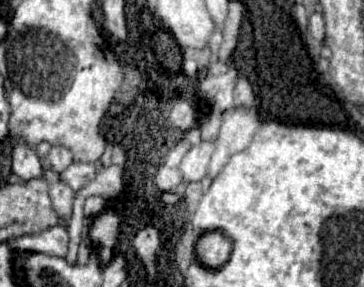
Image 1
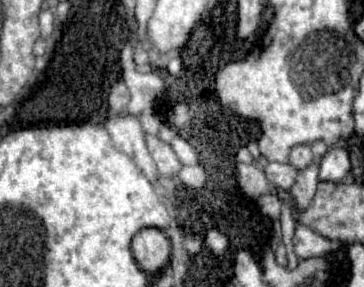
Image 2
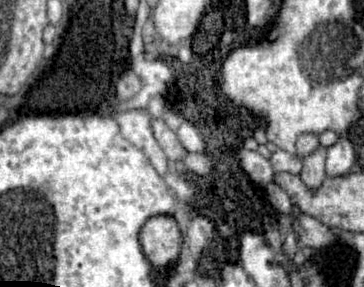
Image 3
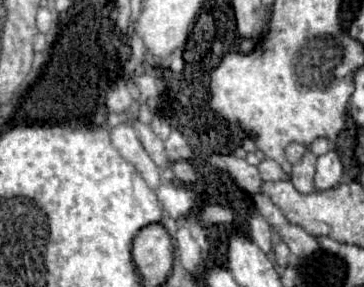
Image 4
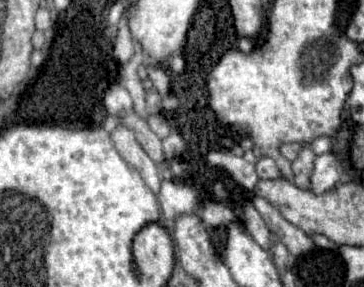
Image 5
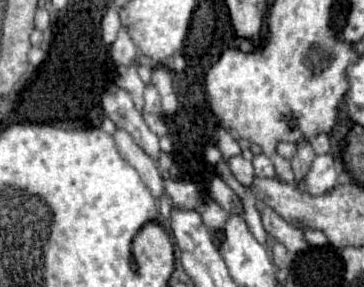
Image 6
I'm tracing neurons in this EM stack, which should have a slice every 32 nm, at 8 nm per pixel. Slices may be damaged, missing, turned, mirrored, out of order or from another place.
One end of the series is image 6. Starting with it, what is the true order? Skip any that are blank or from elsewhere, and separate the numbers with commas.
6, 5, 4, 3, 2, 1

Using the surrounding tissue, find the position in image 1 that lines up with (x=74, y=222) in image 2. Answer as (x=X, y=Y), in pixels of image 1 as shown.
(x=289, y=222)

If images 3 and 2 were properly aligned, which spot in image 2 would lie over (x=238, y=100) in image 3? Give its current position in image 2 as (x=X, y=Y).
(x=229, y=111)

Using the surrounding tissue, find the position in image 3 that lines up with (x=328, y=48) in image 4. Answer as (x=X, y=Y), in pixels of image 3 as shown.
(x=337, y=38)

